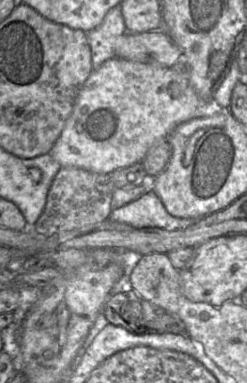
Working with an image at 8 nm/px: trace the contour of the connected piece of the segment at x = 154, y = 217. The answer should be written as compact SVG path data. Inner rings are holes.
M149 188L138 199L113 209L109 218L138 229L158 227L169 231L184 229L199 220L170 215L152 188Z

